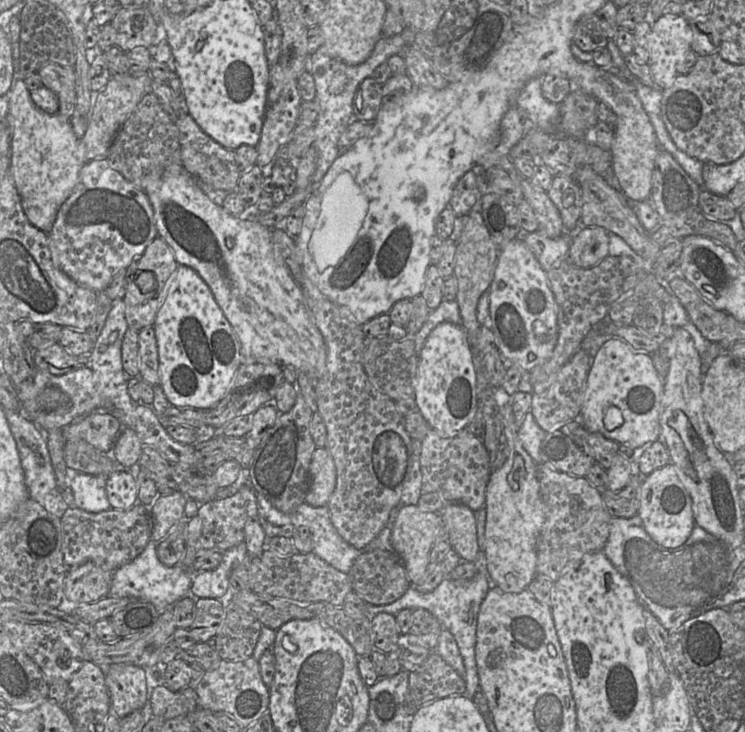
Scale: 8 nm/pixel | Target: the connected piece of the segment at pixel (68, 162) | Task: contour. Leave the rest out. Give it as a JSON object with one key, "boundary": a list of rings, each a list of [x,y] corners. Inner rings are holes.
{"boundary":[[[23,78],[16,79],[9,91],[7,125],[10,129],[10,172],[21,198],[23,210],[33,226],[49,233],[60,206],[76,184],[81,168],[90,161],[86,161],[84,146],[76,137],[70,120],[58,113],[48,114],[39,109],[32,101]]]}

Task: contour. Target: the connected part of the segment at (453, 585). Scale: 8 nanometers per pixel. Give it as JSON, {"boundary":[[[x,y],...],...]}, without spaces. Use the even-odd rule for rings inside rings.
{"boundary":[[[481,573],[476,574],[470,580],[445,579],[434,591],[429,593],[421,593],[415,587],[411,586],[407,592],[394,603],[381,606],[366,603],[365,616],[372,619],[379,613],[396,615],[403,609],[415,608],[424,608],[430,611],[440,621],[442,627],[448,630],[455,637],[466,669],[466,693],[464,695],[473,697],[480,690],[480,681],[476,662],[478,616],[481,604],[489,590],[489,581]]]}

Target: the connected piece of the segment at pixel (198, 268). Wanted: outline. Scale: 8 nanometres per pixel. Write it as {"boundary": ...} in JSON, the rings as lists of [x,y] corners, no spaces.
{"boundary":[[[180,165],[166,167],[159,181],[148,185],[144,192],[154,211],[158,237],[170,246],[179,265],[193,268],[208,284],[239,339],[242,362],[292,365],[298,372],[306,372],[317,382],[326,361],[323,336],[313,322],[301,287],[290,274],[272,242],[272,229],[254,219],[259,213],[255,213],[255,209],[248,209],[247,217],[228,213],[222,206],[215,204],[201,189],[197,180]]]}

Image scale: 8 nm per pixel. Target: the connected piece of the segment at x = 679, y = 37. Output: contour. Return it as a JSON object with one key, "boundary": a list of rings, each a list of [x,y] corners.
{"boundary":[[[682,14],[662,15],[651,25],[647,64],[657,88],[663,91],[673,86],[691,43],[691,25]]]}

